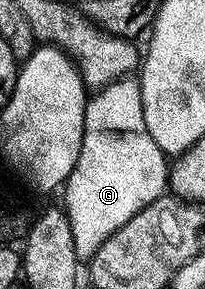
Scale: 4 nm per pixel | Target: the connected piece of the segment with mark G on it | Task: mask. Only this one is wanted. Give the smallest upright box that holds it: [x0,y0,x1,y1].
[65,77,169,260]

